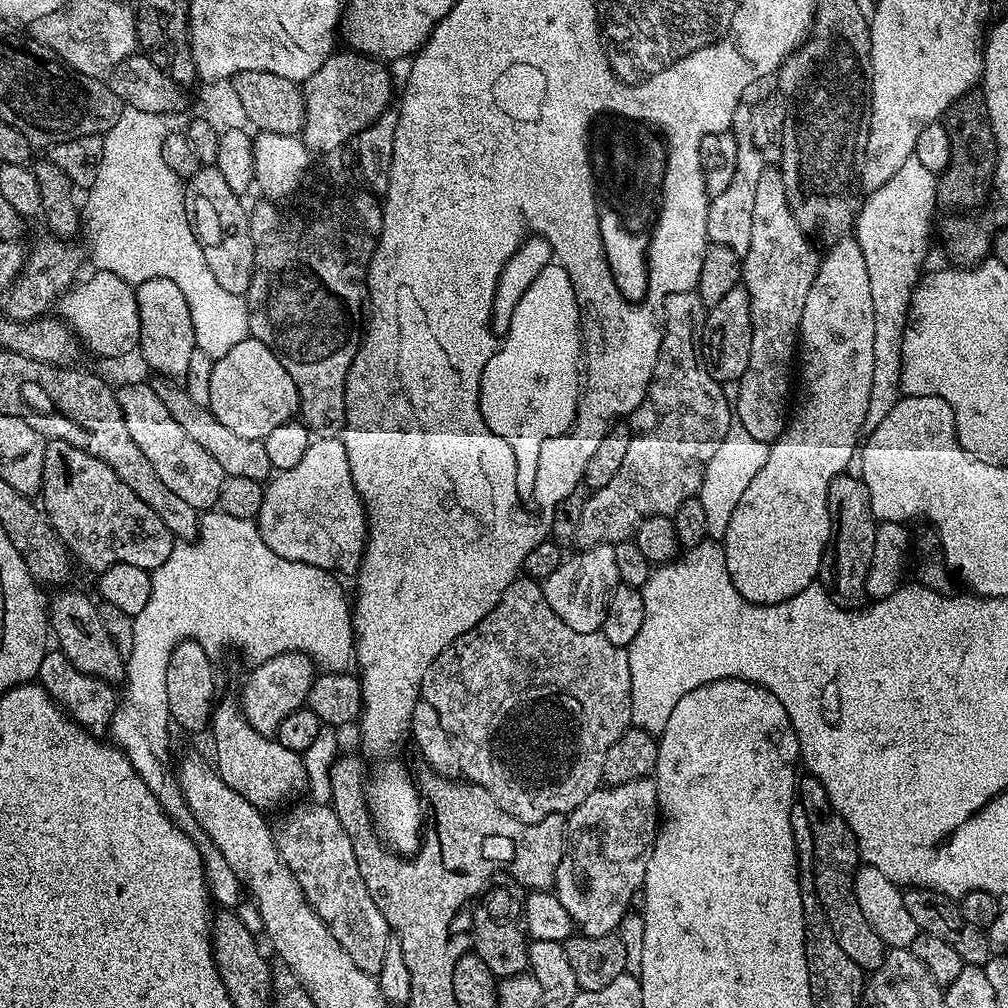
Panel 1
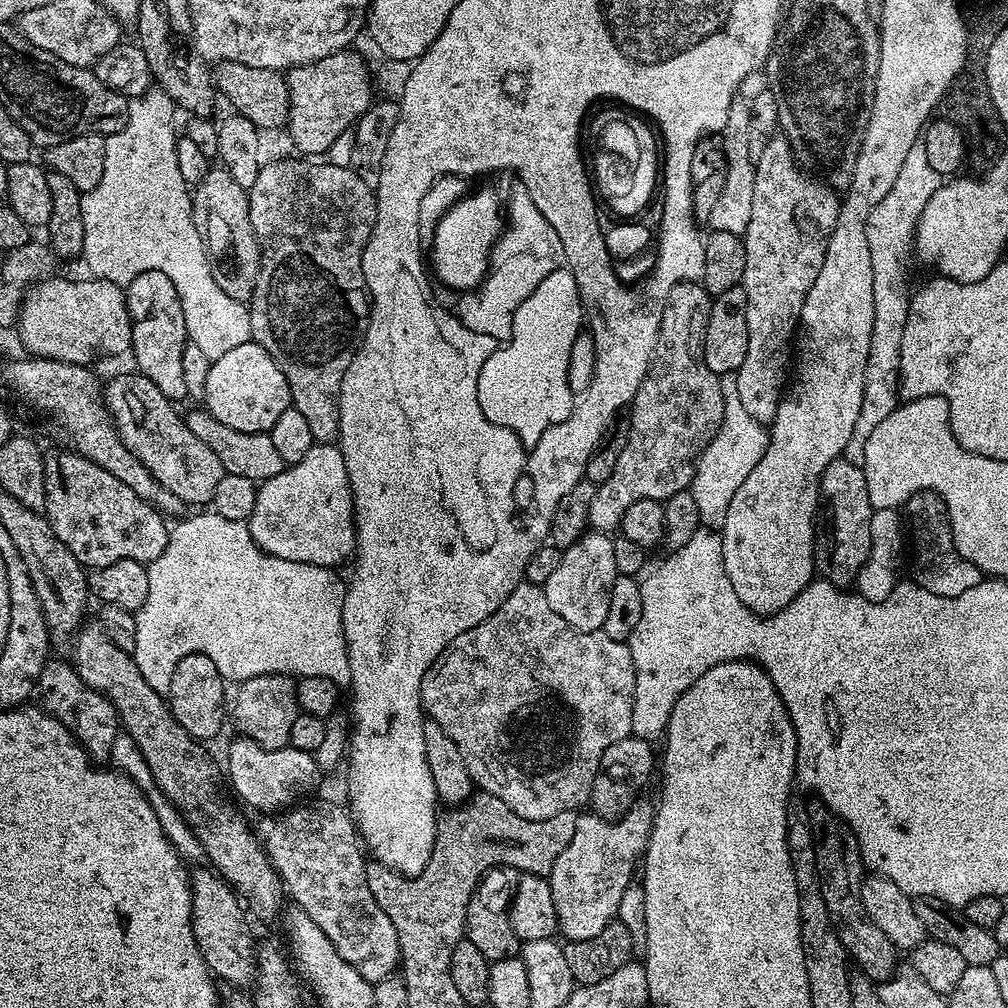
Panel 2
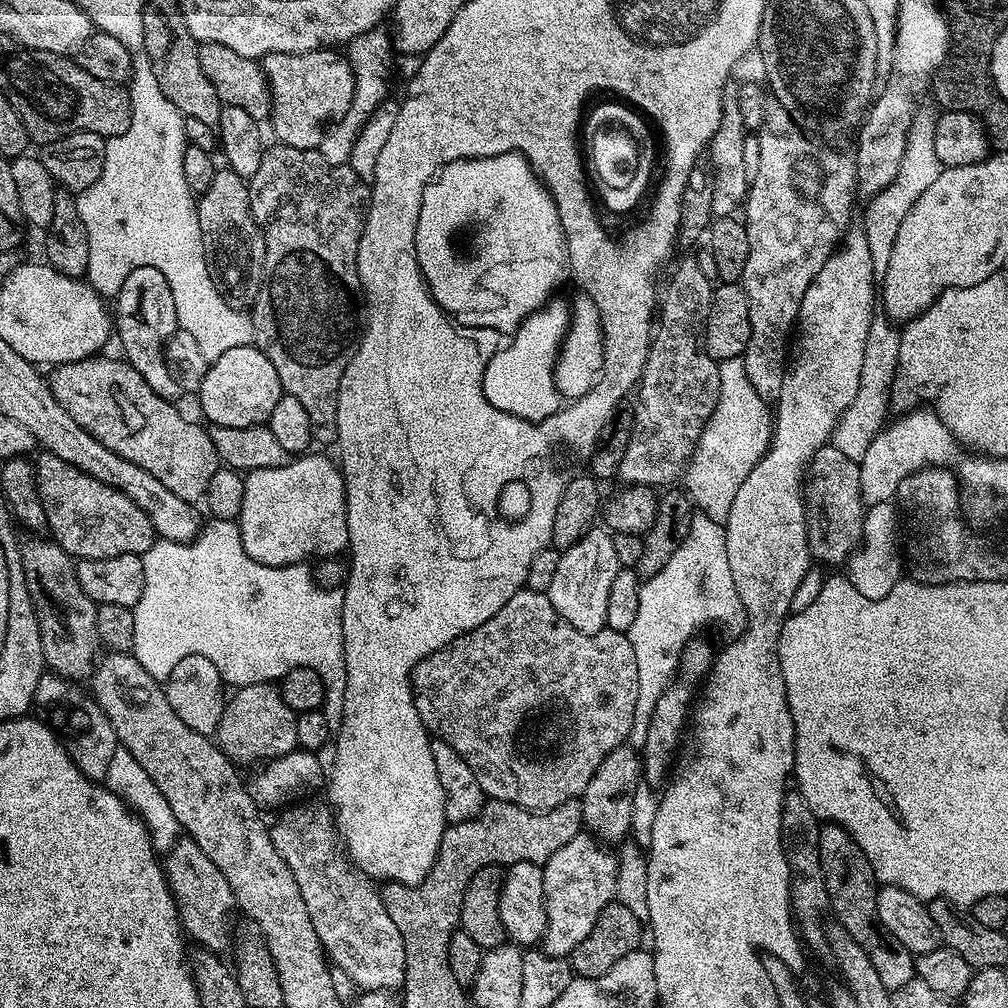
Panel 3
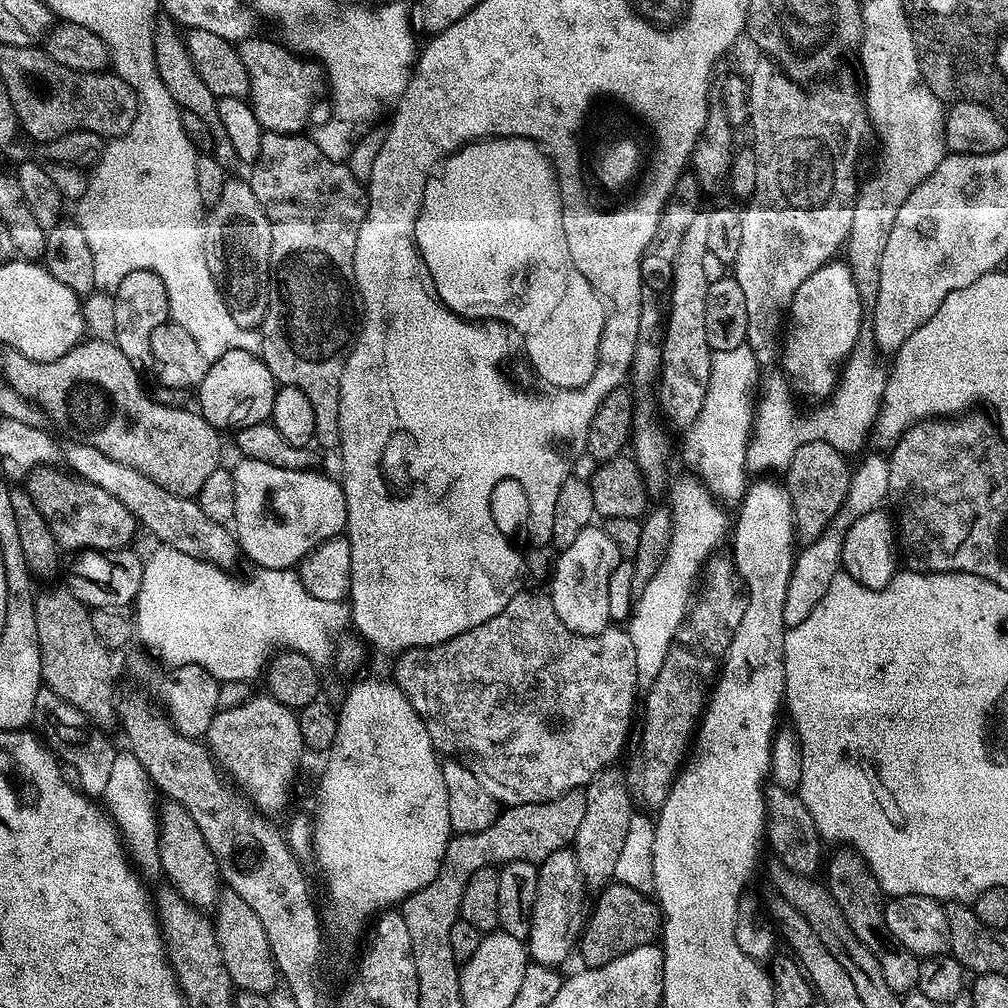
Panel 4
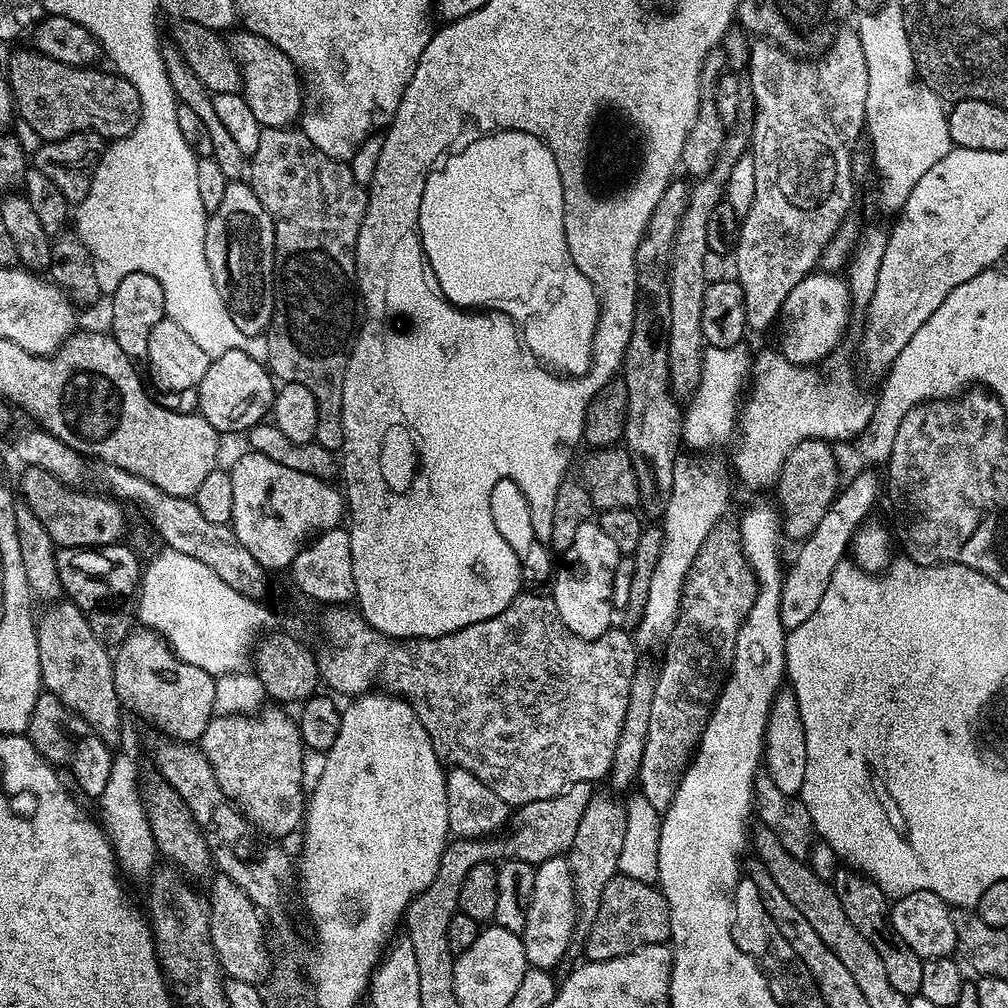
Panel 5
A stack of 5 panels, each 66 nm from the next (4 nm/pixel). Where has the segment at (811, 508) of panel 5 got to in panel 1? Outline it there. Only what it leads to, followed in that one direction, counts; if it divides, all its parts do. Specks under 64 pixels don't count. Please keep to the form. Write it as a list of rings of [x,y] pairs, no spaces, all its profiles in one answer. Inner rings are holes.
[[[856,474],[836,476],[828,487],[828,512],[834,529],[830,546],[825,547],[820,563],[819,583],[841,608],[856,610],[865,603],[865,584],[874,558],[877,521],[872,515],[870,490]]]

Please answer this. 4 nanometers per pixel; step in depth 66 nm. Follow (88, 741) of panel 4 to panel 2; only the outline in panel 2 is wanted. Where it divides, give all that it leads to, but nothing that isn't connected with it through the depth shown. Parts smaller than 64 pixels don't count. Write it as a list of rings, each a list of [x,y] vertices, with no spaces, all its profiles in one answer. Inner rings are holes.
[[[48,659],[36,680],[35,691],[38,696],[40,692],[39,707],[72,731],[91,760],[111,761],[114,738],[118,734],[118,717],[114,706],[101,692],[94,691],[90,686],[86,686],[86,682],[82,682],[82,678],[67,659]]]

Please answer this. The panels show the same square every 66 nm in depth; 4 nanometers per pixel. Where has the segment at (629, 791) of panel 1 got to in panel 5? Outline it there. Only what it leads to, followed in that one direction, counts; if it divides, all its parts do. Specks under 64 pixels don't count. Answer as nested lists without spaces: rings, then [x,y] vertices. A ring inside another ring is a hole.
[[[555,856],[535,865],[535,870],[534,890],[530,890],[522,939],[529,965],[533,968],[552,970],[567,952],[572,942],[572,931],[578,928],[576,891],[572,881],[572,871],[564,856]]]

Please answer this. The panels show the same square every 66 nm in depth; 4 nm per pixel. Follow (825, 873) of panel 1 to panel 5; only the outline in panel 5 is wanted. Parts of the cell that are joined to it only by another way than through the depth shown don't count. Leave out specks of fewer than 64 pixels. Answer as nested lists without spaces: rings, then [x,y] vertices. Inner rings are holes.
[[[844,866],[837,871],[831,881],[832,889],[838,894],[838,902],[842,902],[842,910],[846,910],[846,918],[850,918],[854,930],[878,950],[878,958],[886,965],[886,975],[890,977],[890,986],[898,990],[903,996],[913,997],[917,995],[922,986],[922,966],[924,961],[906,942],[902,942],[900,935],[894,930],[890,919],[890,900],[884,895],[879,886],[868,876],[859,870]]]

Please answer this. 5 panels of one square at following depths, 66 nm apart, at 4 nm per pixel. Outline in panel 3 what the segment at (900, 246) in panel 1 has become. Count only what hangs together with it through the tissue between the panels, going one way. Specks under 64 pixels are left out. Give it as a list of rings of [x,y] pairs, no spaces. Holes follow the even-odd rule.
[[[917,111],[910,122],[906,134],[906,148],[902,154],[902,164],[894,174],[894,180],[883,188],[877,196],[867,201],[868,209],[864,212],[862,227],[866,234],[866,246],[870,246],[872,271],[882,274],[890,262],[890,250],[894,248],[894,238],[898,236],[898,226],[902,218],[910,212],[910,206],[922,198],[922,193],[934,183],[934,178],[942,171],[938,154],[934,154],[934,126],[936,116],[933,113]],[[873,315],[870,334],[866,334],[866,346],[862,350],[862,374],[858,378],[858,392],[854,394],[854,402],[850,402],[850,406],[845,410],[844,417],[836,423],[830,441],[831,447],[842,450],[846,458],[857,462],[866,458],[870,442],[874,442],[874,438],[889,419],[892,407],[892,383],[898,370],[900,334],[901,329],[887,316]]]

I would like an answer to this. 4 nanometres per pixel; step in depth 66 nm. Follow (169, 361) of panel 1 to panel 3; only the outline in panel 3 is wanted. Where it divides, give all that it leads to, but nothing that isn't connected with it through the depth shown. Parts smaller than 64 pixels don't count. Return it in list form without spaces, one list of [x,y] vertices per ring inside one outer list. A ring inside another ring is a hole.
[[[138,266],[138,270],[130,270],[130,274],[126,274],[126,282],[122,282],[118,294],[114,297],[114,332],[118,340],[120,336],[120,348],[124,351],[121,352],[123,359],[132,364],[134,370],[142,374],[142,378],[146,378],[146,386],[150,386],[150,390],[154,390],[158,398],[173,402],[179,401],[179,396],[185,395],[184,387],[178,382],[178,378],[174,378],[164,357],[166,342],[176,331],[178,325],[174,310],[174,294],[170,294],[170,282],[166,282],[166,274],[162,274],[162,270],[154,266]]]

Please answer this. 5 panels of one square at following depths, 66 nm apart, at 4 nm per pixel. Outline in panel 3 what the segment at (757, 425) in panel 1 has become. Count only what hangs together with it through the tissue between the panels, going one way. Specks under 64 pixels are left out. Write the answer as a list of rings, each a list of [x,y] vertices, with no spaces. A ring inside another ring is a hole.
[[[782,107],[767,109],[764,123],[758,129],[758,170],[751,173],[748,199],[742,212],[750,242],[750,254],[742,277],[742,287],[750,302],[750,342],[742,359],[750,386],[765,402],[775,401],[780,395],[786,371],[784,339],[793,335],[794,325],[800,318],[802,298],[818,270],[822,270],[837,251],[850,227],[852,203],[858,200],[855,159],[849,153],[847,156],[844,152],[812,148],[810,141],[800,137],[800,128],[795,122],[793,113]]]

